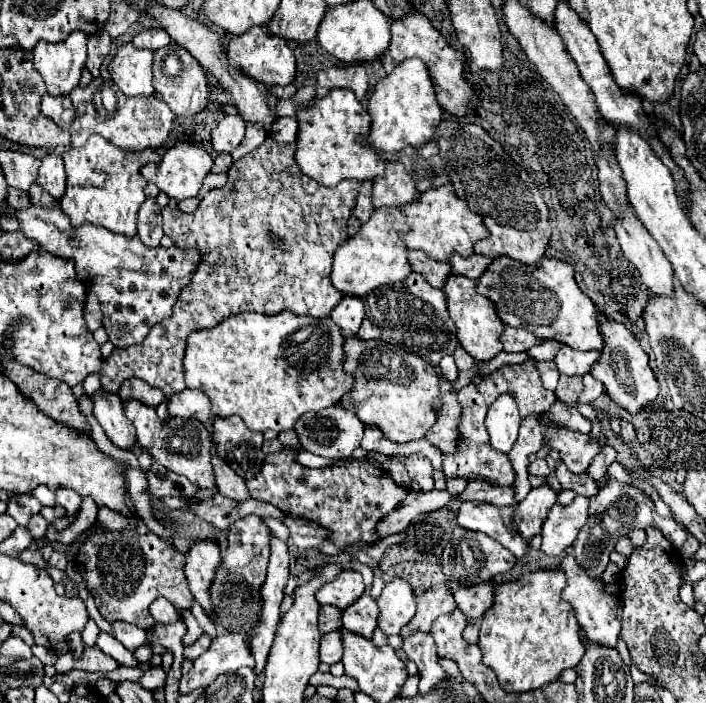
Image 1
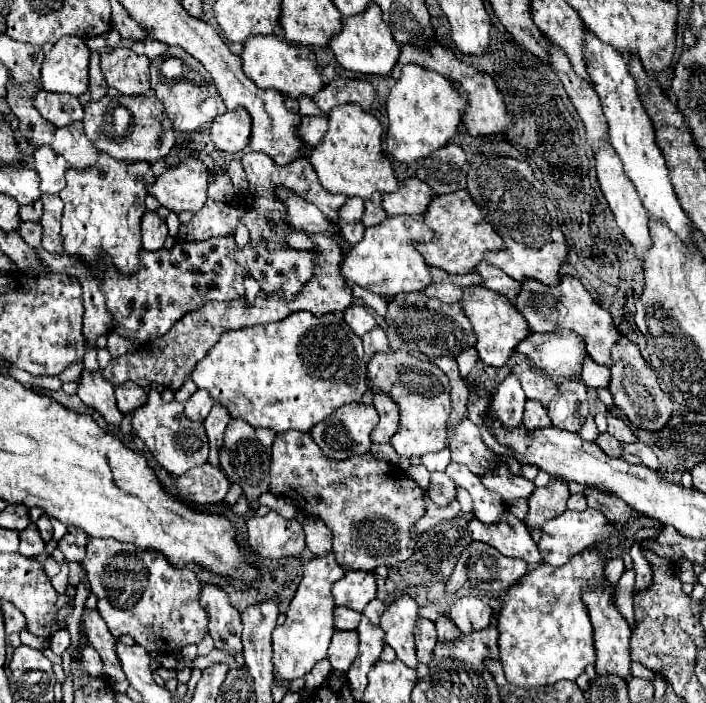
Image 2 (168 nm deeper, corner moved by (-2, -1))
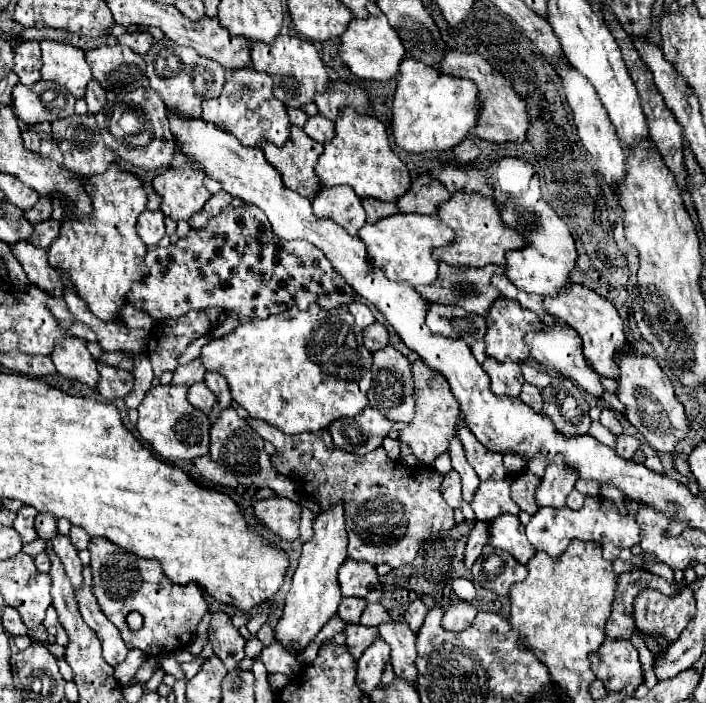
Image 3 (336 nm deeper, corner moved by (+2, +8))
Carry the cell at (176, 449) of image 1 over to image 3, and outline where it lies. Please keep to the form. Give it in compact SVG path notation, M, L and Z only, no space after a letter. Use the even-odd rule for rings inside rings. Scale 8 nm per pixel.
M153 386L139 404L137 430L143 440L167 462L193 460L209 454L209 420L207 416L187 402L187 386Z

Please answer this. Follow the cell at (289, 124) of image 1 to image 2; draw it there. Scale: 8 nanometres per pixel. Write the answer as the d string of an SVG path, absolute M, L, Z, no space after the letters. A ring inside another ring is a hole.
M301 117L299 135L309 147L317 147L323 141L323 135L327 133L327 117Z

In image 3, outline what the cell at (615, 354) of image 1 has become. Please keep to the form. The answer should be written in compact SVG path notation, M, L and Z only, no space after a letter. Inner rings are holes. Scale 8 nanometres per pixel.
M617 352L615 364L619 366L617 380L617 398L625 404L627 420L643 434L651 448L659 452L673 452L677 442L683 440L689 432L683 404L677 400L671 380L663 374L655 360L647 360L633 352Z

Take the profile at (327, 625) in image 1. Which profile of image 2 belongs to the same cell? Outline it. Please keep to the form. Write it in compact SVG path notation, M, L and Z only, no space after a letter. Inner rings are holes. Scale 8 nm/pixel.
M337 607L337 609L335 609L335 629L353 631L353 629L357 629L361 617L363 617L361 613L351 611L349 607Z

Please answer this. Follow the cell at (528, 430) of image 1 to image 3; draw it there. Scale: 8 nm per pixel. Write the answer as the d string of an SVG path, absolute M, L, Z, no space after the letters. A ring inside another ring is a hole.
M523 384L523 390L519 394L519 400L527 406L531 406L535 412L541 412L543 408L543 396L541 396L541 390L537 386L531 386L531 384Z

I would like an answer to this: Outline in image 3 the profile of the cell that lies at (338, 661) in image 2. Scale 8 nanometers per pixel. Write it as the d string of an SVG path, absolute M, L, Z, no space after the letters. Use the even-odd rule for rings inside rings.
M347 624L343 628L343 634L345 634L345 644L347 644L347 650L353 658L359 658L359 654L363 654L363 650L367 646L371 646L371 642L377 638L377 628L369 628L369 626L363 626L363 624Z

